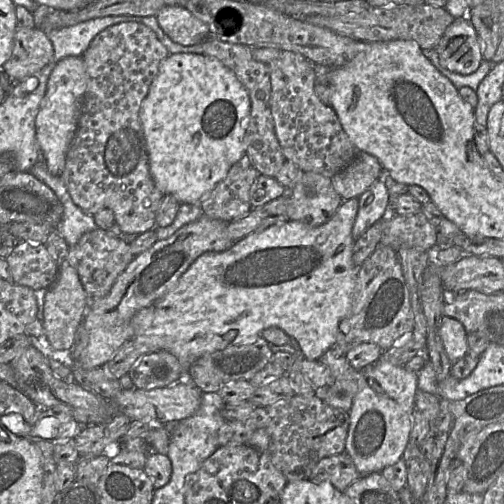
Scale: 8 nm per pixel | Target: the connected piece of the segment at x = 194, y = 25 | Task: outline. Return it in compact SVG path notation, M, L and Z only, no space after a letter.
M164 6L155 17L164 33L180 45L197 44L209 35L208 25L185 8Z

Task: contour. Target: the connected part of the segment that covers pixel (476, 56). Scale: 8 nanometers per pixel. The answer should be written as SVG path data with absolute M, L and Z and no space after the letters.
M467 17L456 18L446 28L435 50L438 53L441 66L462 75L475 72L483 60L480 39Z

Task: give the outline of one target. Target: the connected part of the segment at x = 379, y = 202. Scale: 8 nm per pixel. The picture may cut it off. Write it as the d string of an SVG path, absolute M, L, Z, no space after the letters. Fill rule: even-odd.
M376 180L358 197L359 207L352 227L352 236L356 240L375 222L380 221L389 205L389 195L384 183Z

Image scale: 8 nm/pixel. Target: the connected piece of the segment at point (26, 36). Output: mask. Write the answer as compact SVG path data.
M17 27L11 56L2 70L14 84L18 80L34 76L53 57L52 43L41 29Z

